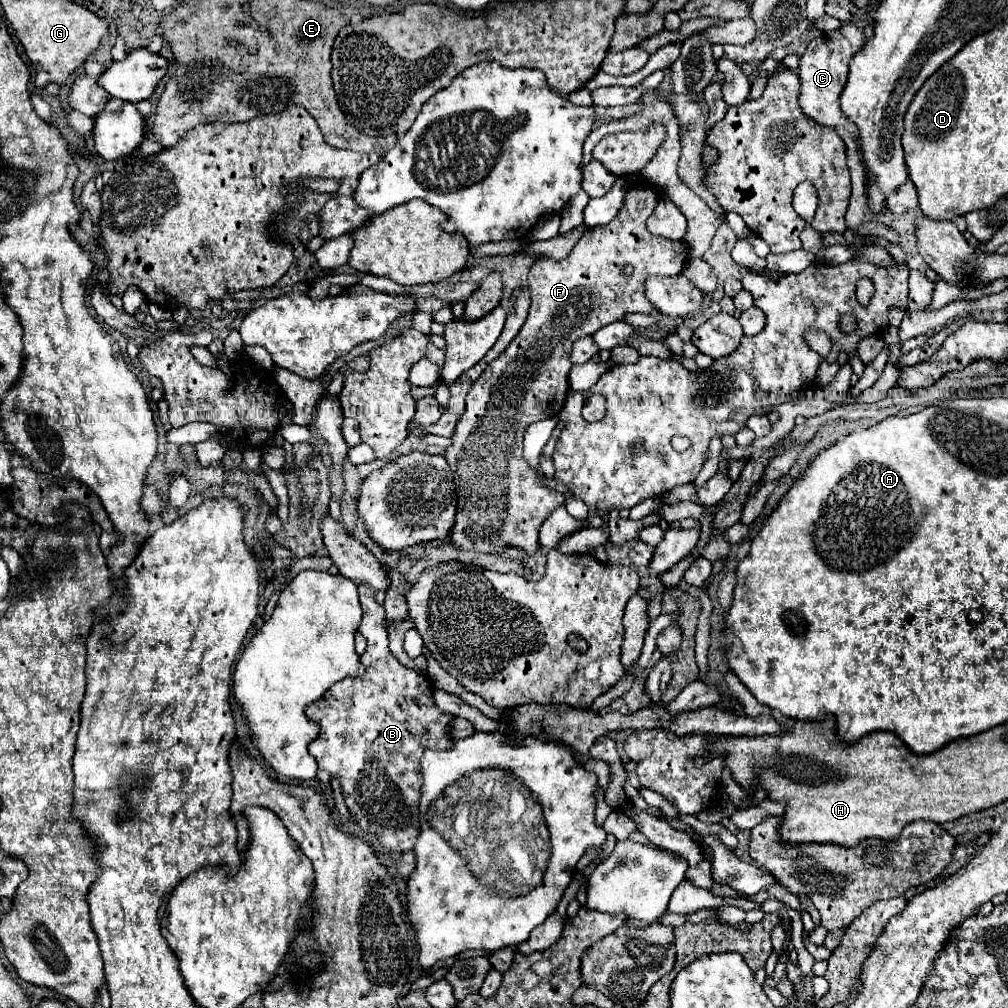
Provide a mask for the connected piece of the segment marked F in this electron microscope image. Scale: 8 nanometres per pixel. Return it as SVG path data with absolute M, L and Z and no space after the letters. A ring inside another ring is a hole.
M637 183L637 185L633 185L633 189L631 189L629 195L627 195L625 207L621 209L621 213L619 213L609 225L605 225L605 227L603 227L603 225L597 225L595 229L587 229L587 231L583 233L583 237L577 241L577 245L573 247L573 251L569 253L569 257L565 257L563 261L555 261L555 259L549 259L549 257L539 257L539 259L535 261L535 265L531 267L531 271L529 271L529 291L531 291L531 309L529 309L529 315L527 315L527 319L525 319L525 323L523 323L519 335L507 345L507 349L505 349L497 359L493 359L493 361L487 365L487 369L481 373L481 377L473 383L471 391L467 393L467 407L465 407L465 413L461 415L461 419L459 419L459 423L457 423L457 427L455 427L453 445L447 447L447 451L445 451L445 459L447 459L449 467L451 467L453 481L455 481L455 485L457 485L457 489L455 489L455 493L457 493L457 513L455 513L453 529L451 529L451 533L449 533L449 541L451 541L453 547L465 549L465 551L479 551L479 553L499 553L499 551L505 549L505 547L517 547L517 549L523 549L525 553L533 555L533 553L537 553L537 549L539 549L539 527L543 525L543 521L547 519L547 515L549 515L553 509L557 509L557 507L561 507L561 505L565 503L565 497L563 497L559 491L553 491L553 489L545 487L541 469L531 469L531 467L525 463L525 459L523 459L523 433L525 433L525 429L527 429L531 423L543 421L543 419L547 419L547 417L553 417L553 415L557 415L557 413L563 409L565 397L567 397L567 393L569 393L567 375L569 375L569 369L571 369L571 359L569 359L569 355L571 355L571 345L573 345L579 337L593 335L593 333L599 331L603 325L609 325L609 323L613 323L613 321L619 321L621 317L625 317L625 315L629 315L629 313L653 313L655 307L647 301L647 297L645 297L645 293L643 293L645 279L651 277L651 275L679 275L681 269L683 269L683 265L687 263L687 257L689 257L689 255L687 255L687 247L685 247L681 241L657 237L657 235L649 233L649 229L647 229L647 225L645 225L647 219L651 217L653 209L655 209L655 205L657 205L657 193L655 193L653 189L655 189L655 187L649 185L649 183ZM623 265L633 265L633 267L635 267L635 273L633 273L631 277L625 277L625 275L621 273Z

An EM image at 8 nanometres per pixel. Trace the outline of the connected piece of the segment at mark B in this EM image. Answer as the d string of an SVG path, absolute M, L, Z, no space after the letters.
M357 585L363 607L363 619L359 633L367 639L367 649L361 655L365 673L359 677L347 677L337 681L321 701L311 703L305 715L321 723L319 737L309 745L309 753L315 757L319 769L329 771L341 781L343 797L349 813L355 817L363 831L371 831L381 839L381 845L389 851L413 851L419 835L419 759L421 749L449 749L451 737L451 713L443 713L433 701L433 683L425 673L407 669L389 651L389 639L385 631L385 609L375 601L375 589L369 585Z

